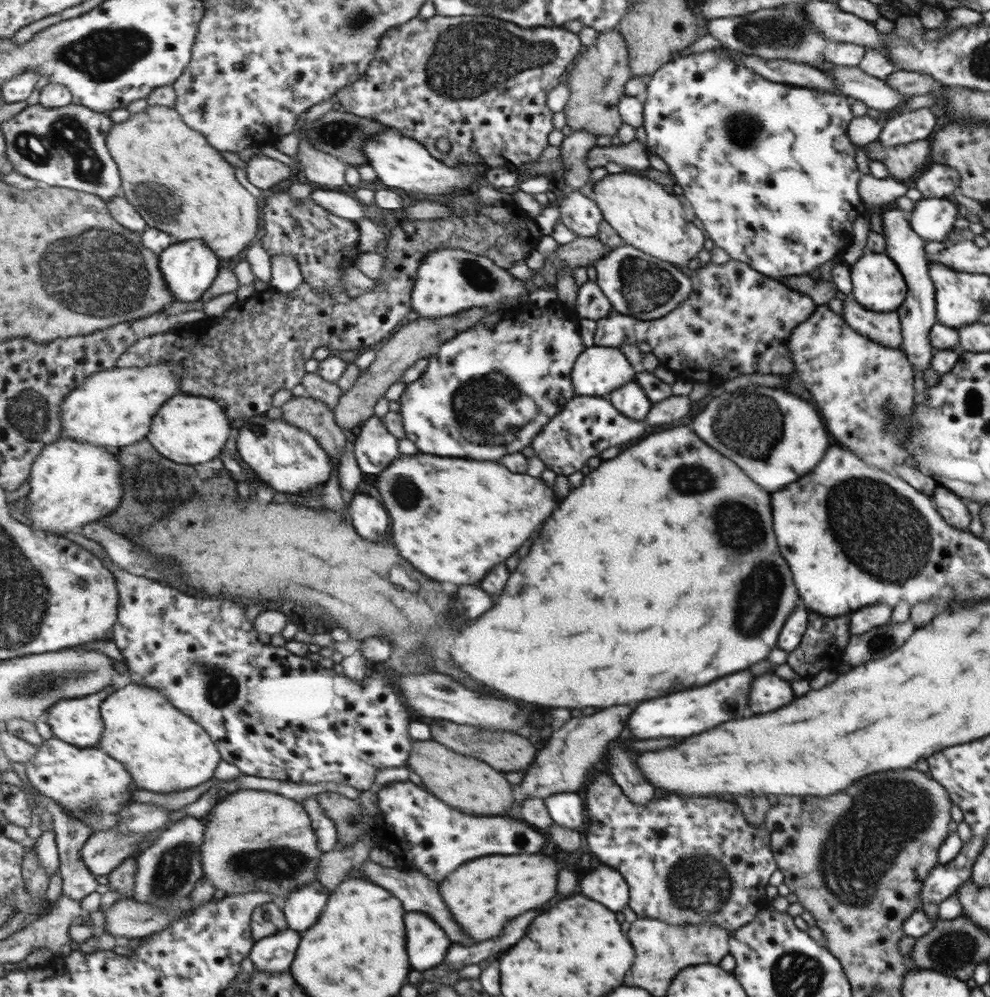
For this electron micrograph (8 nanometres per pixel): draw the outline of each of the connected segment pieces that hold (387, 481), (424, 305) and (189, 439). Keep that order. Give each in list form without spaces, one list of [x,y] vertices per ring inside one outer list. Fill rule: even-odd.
[[[402,455],[391,467],[377,476],[377,490],[384,506],[393,516],[391,528],[401,554],[415,564],[417,570],[439,582],[453,584],[477,584],[497,564],[503,564],[513,556],[555,512],[555,490],[543,480],[529,474],[513,474],[503,464],[479,462],[465,458],[441,458],[441,456]]]
[[[443,249],[429,253],[421,263],[413,286],[413,310],[419,317],[429,319],[459,314],[475,307],[495,307],[514,302],[518,298],[530,300],[530,291],[523,280],[515,279],[511,272],[488,257],[462,249]]]
[[[179,394],[168,400],[165,408],[153,420],[149,440],[155,448],[173,462],[179,464],[203,464],[216,459],[224,452],[227,441],[232,435],[231,419],[228,412],[212,397]]]

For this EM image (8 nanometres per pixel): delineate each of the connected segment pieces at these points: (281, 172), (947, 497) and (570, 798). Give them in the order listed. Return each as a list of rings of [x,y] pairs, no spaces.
[[[262,154],[253,157],[247,163],[246,172],[249,182],[265,194],[268,194],[270,188],[277,186],[279,182],[291,180],[293,176],[291,167],[289,168],[287,164]]]
[[[941,485],[935,486],[932,495],[943,519],[953,528],[967,531],[971,516],[961,502],[961,498]]]
[[[561,792],[561,794],[549,795],[549,798],[544,800],[553,820],[561,826],[567,828],[575,828],[577,832],[585,830],[585,804],[583,798],[579,794],[573,792]]]

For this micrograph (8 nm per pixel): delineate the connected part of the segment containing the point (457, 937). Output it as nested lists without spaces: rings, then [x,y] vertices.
[[[369,860],[362,868],[362,871],[375,884],[389,889],[396,897],[399,897],[403,904],[405,904],[404,907],[407,912],[417,910],[419,910],[419,912],[427,912],[427,914],[431,914],[431,916],[445,928],[445,932],[449,932],[449,936],[451,936],[453,942],[461,942],[461,944],[467,944],[467,942],[469,942],[469,936],[467,936],[465,930],[459,926],[459,922],[457,922],[455,916],[451,914],[451,910],[449,910],[449,906],[445,904],[445,900],[441,902],[441,894],[439,894],[439,888],[437,888],[438,883],[428,878],[428,876],[420,870],[405,871],[402,868],[390,869]]]

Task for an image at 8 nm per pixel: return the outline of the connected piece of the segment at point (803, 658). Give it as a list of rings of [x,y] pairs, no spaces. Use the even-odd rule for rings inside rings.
[[[813,611],[807,613],[807,626],[803,631],[799,644],[791,652],[786,653],[786,663],[791,666],[791,670],[795,674],[799,674],[799,676],[813,676],[819,670],[827,668],[829,664],[833,666],[833,664],[840,661],[845,645],[852,635],[848,624],[848,615],[839,615],[833,618]]]

